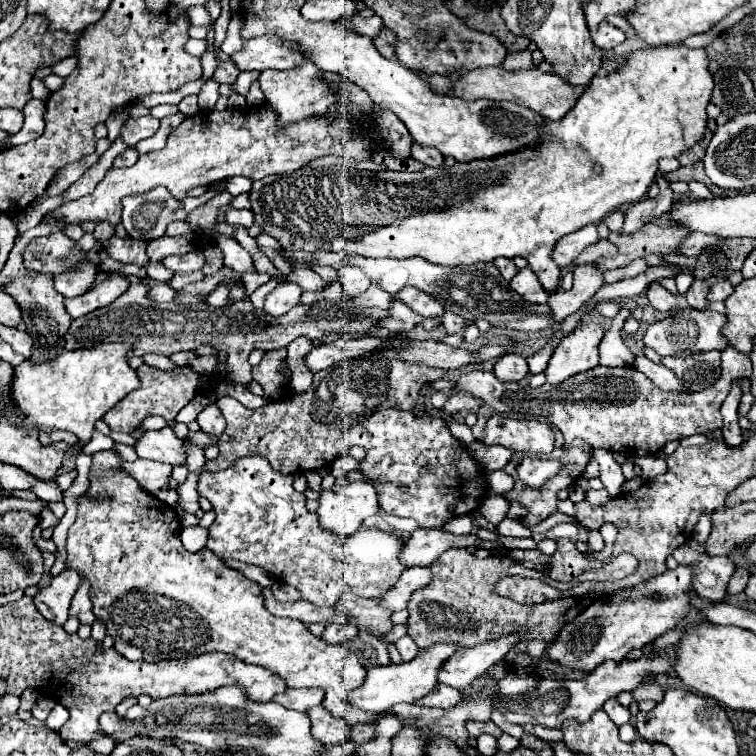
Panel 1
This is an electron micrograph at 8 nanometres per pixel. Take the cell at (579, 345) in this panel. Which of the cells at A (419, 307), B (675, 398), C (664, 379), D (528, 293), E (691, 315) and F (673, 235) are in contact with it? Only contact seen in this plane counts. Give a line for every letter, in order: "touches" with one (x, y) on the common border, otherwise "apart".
A: apart
B: touches (572, 375)
C: apart
D: apart
E: apart
F: apart

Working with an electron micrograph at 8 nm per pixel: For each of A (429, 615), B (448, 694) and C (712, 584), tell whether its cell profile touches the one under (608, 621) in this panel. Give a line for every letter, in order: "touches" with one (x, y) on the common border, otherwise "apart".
A: touches (557, 635)
B: apart
C: touches (691, 575)

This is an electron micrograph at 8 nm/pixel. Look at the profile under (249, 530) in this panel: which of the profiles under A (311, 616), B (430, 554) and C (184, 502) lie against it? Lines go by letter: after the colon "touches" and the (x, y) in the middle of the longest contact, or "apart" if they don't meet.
A: touches (315, 604)
B: touches (397, 556)
C: touches (197, 485)

